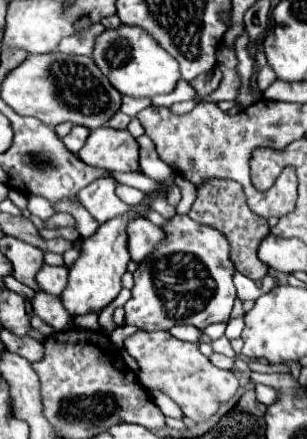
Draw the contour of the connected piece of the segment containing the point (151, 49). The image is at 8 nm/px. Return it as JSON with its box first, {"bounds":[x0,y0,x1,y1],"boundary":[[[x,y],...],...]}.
{"bounds":[93,24,181,98],"boundary":[[[121,24],[119,28],[107,28],[101,36],[95,38],[93,62],[107,76],[107,80],[123,94],[133,98],[153,98],[157,94],[169,94],[177,80],[181,78],[175,58],[171,58],[147,30],[139,26]]]}

